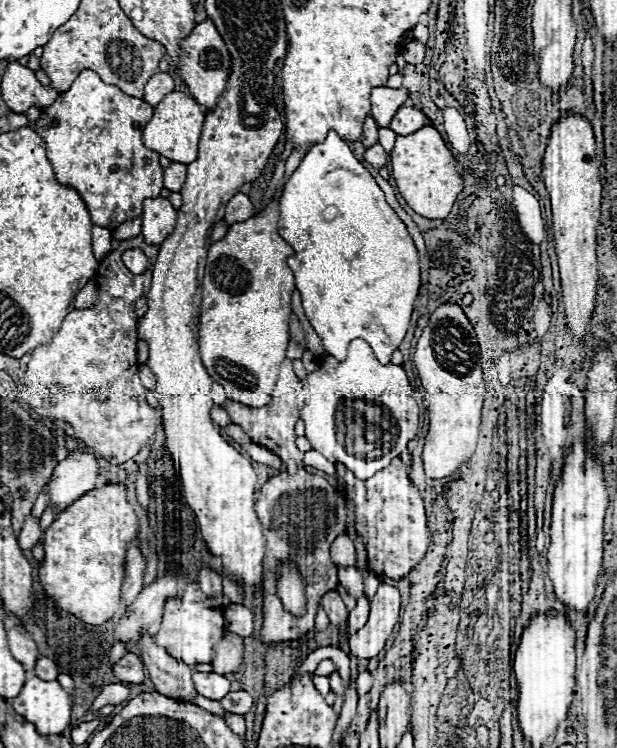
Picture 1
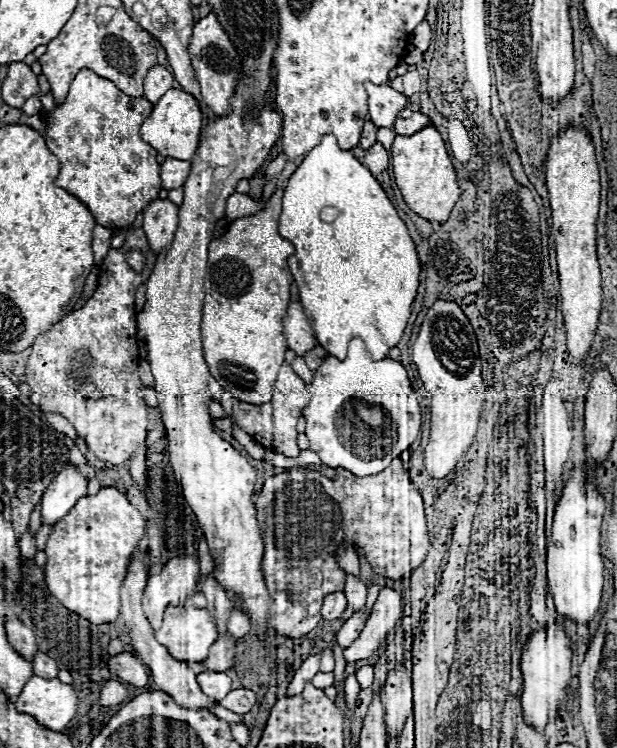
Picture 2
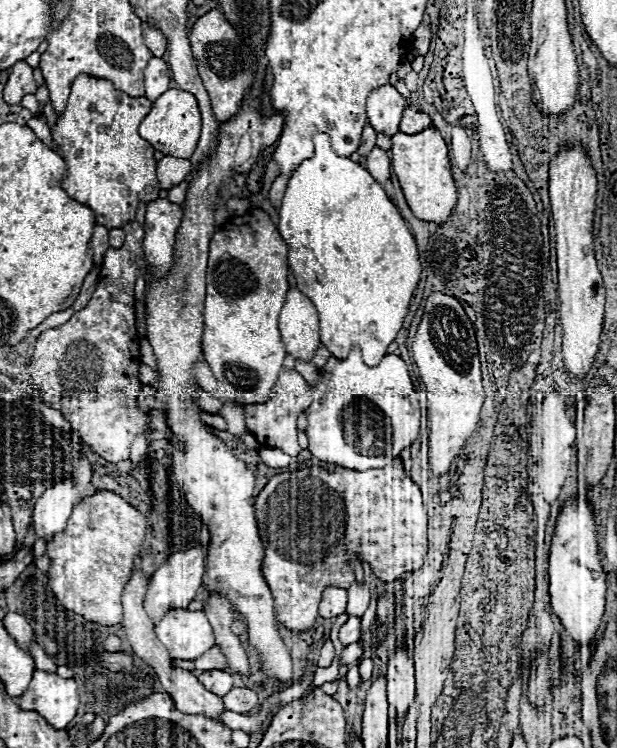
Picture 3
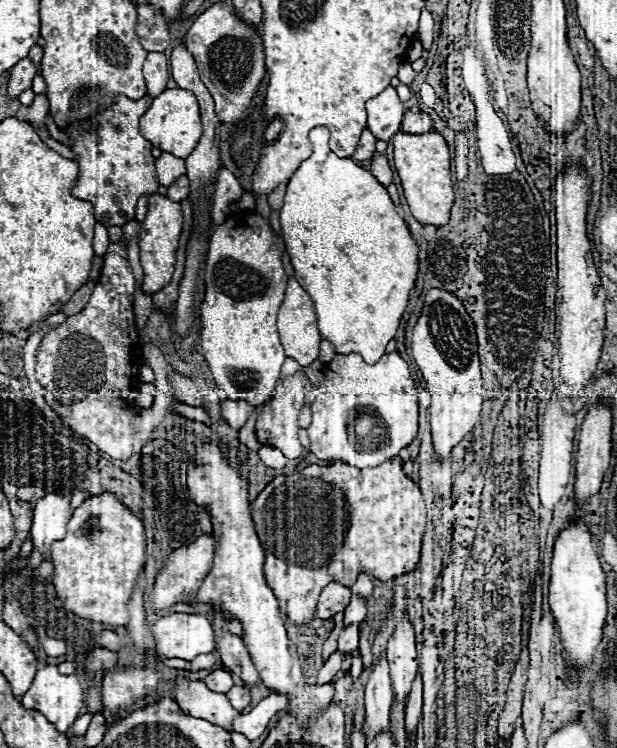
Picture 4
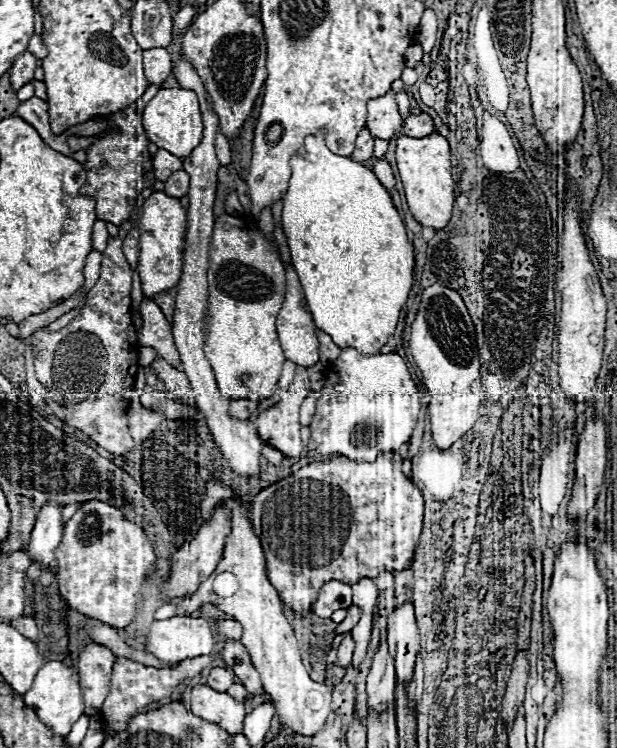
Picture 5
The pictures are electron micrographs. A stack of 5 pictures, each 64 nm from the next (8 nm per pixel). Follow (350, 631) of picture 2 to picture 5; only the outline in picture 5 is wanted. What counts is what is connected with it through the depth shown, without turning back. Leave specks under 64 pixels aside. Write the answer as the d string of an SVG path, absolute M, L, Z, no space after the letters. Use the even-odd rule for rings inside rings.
M346 634L346 638L338 646L338 666L350 666L354 652L354 638L352 634Z

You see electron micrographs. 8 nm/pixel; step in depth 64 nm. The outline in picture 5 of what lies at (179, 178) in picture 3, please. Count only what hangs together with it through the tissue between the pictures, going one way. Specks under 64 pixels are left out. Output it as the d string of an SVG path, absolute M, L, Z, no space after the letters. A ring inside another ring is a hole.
M158 150L154 154L154 174L156 174L156 180L162 180L166 182L176 170L182 170L182 158L170 154L168 150Z

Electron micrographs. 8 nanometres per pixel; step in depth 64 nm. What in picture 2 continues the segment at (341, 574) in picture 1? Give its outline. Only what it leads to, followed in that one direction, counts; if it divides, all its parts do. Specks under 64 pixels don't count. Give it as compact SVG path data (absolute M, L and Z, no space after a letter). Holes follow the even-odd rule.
M346 574L346 584L344 584L344 594L348 598L348 604L354 608L354 610L360 610L364 608L366 604L366 584L354 576L354 574Z

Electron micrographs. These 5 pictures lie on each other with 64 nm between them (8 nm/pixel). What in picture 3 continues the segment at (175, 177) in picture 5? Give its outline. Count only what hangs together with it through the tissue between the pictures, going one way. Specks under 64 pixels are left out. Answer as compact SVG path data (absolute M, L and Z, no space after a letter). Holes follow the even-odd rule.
M184 180L184 182L180 182L178 186L170 188L170 190L168 190L168 200L170 200L170 202L176 202L176 204L182 204L184 198L186 198L186 188L188 188L188 180Z

